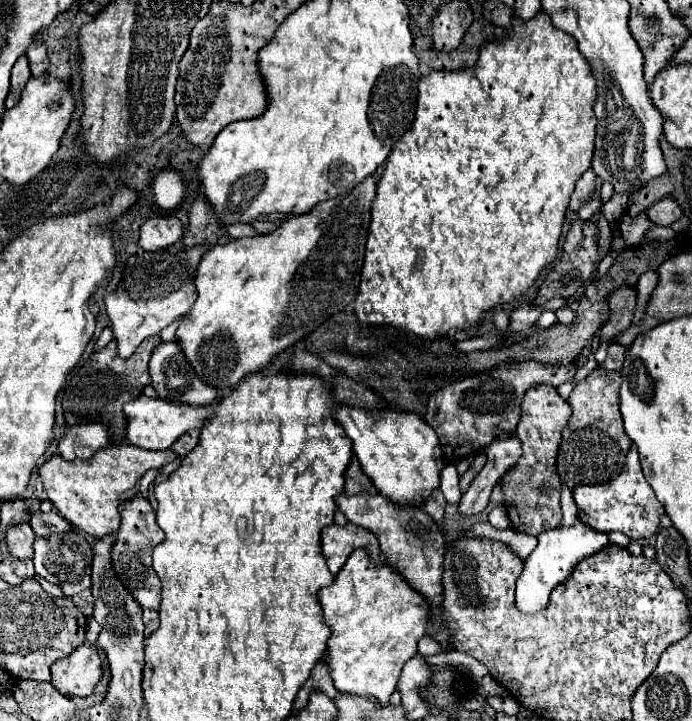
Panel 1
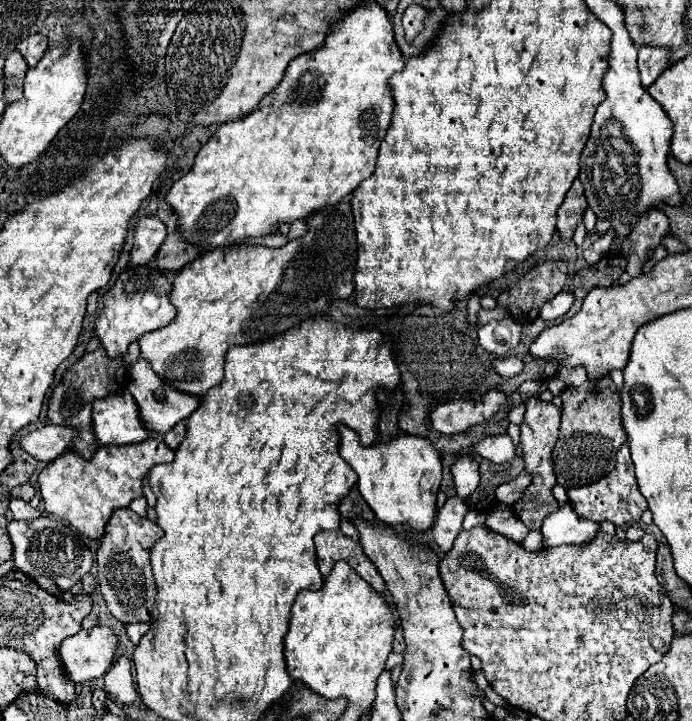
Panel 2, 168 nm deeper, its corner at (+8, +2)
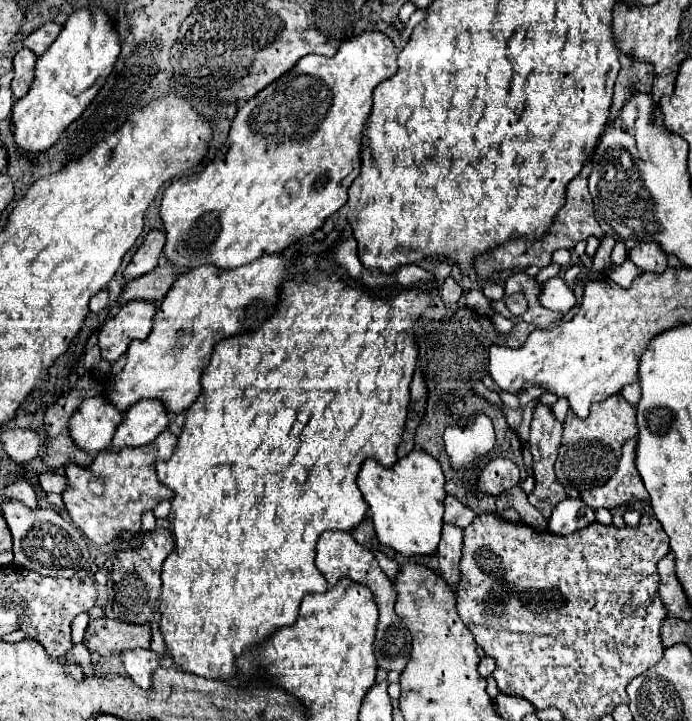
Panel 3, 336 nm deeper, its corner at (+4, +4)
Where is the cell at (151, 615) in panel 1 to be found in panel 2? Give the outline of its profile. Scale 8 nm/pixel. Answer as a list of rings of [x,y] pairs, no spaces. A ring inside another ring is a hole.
[[[131,623],[131,625],[127,625],[127,635],[129,635],[129,639],[131,639],[133,645],[137,645],[139,639],[141,639],[147,631],[149,631],[149,623]]]

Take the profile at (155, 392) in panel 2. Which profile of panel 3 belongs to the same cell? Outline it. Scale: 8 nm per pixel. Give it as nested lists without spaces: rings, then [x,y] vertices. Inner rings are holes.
[[[155,399],[139,401],[125,413],[107,451],[117,453],[119,449],[129,445],[131,447],[147,445],[159,433],[165,431],[167,423],[169,423],[169,413],[163,409],[161,401],[155,401]]]

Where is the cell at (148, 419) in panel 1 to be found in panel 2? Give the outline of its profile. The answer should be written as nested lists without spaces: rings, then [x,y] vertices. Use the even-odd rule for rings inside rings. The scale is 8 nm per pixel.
[[[129,391],[97,399],[93,403],[93,425],[101,445],[131,445],[153,437]]]

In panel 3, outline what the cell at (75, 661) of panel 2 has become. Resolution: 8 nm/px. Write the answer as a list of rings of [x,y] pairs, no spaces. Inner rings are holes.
[[[91,619],[83,643],[99,655],[115,655],[125,649],[149,649],[151,623],[131,625],[119,619]]]

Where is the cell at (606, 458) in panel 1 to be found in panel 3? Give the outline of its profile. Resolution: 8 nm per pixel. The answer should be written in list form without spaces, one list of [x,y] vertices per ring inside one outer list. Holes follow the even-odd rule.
[[[613,395],[601,403],[595,403],[587,419],[577,419],[573,413],[567,413],[563,423],[563,441],[555,463],[557,481],[563,487],[579,491],[599,487],[615,473],[621,459],[621,445],[627,439],[637,437],[637,433],[635,409],[621,395]]]

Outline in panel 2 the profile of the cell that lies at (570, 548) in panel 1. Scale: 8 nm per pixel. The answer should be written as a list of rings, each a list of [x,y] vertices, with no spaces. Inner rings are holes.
[[[567,503],[559,507],[553,515],[545,517],[541,527],[543,549],[553,549],[559,545],[581,545],[599,533],[599,523],[581,519],[573,507]]]

